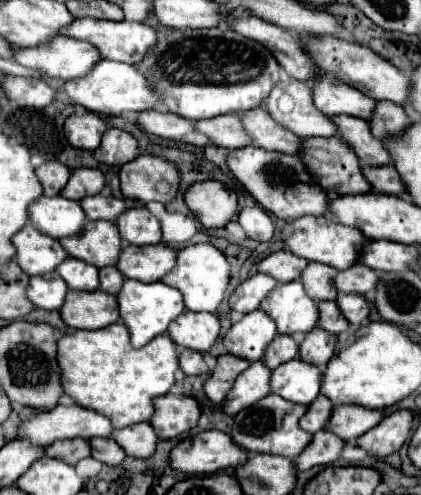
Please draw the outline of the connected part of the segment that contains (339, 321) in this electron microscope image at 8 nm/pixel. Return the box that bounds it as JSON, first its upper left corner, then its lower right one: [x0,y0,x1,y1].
[317,302,349,336]

